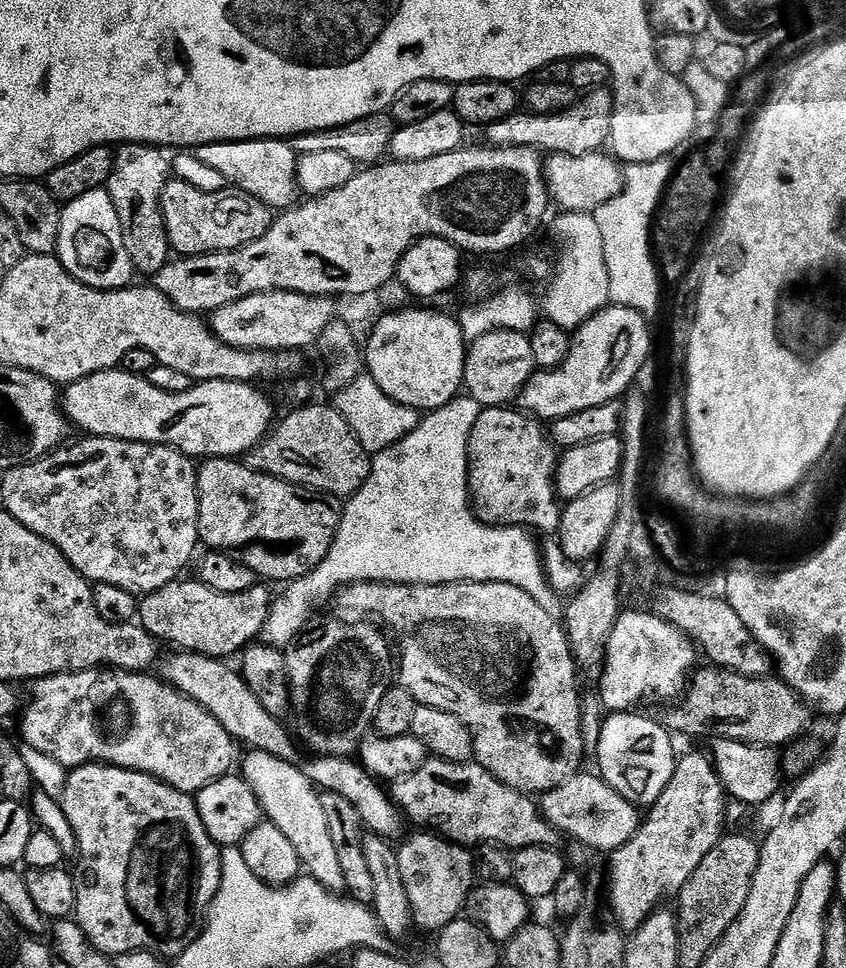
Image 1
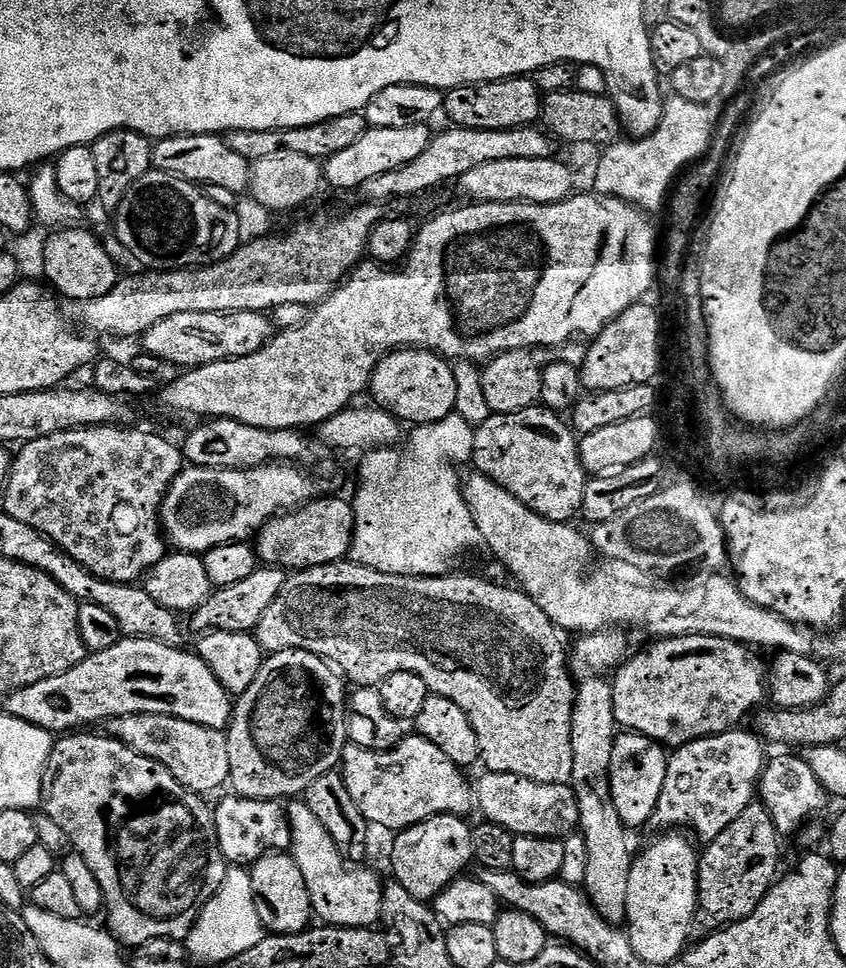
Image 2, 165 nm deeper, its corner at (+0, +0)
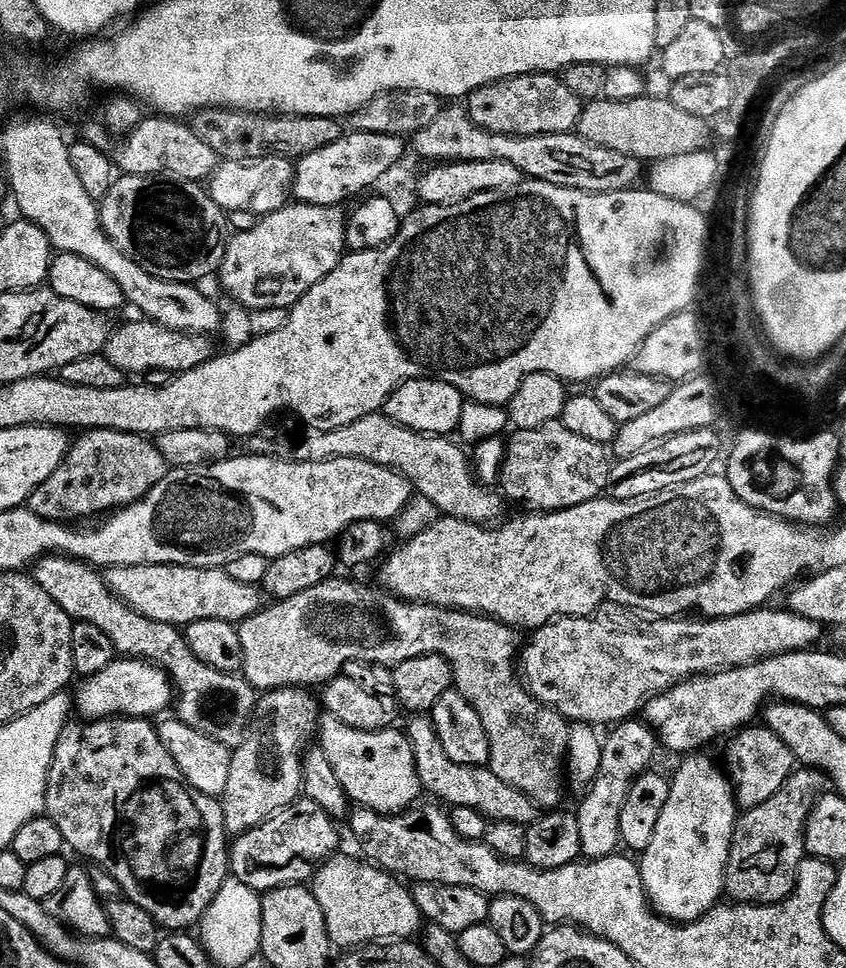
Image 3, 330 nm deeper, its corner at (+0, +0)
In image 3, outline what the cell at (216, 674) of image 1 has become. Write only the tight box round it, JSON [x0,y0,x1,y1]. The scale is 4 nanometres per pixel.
[74,658,174,721]

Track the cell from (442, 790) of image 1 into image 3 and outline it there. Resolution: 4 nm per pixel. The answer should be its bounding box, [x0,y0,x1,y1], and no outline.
[318,715,422,816]

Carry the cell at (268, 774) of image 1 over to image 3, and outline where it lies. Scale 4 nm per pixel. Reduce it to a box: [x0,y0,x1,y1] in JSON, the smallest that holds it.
[310,855,422,950]

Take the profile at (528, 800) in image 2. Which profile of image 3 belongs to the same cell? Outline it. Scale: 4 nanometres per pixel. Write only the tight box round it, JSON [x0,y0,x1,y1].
[406,714,538,826]

